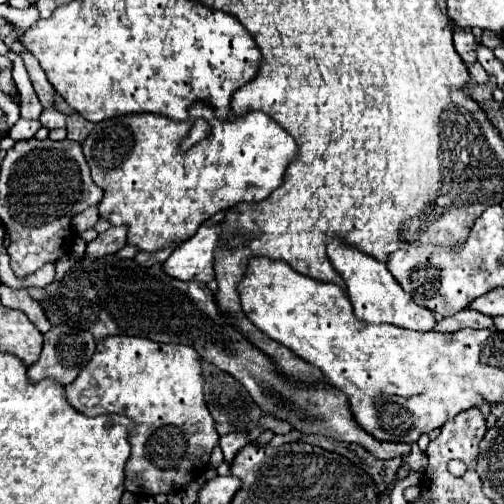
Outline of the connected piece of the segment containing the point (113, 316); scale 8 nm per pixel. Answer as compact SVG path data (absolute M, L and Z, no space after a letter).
M117 254L99 260L83 258L63 276L63 280L55 280L47 286L47 296L39 300L39 304L53 326L75 326L91 332L95 340L129 334L155 342L193 346L203 360L237 378L265 414L289 422L303 434L323 434L341 442L355 442L379 460L391 460L411 452L409 444L381 442L355 424L349 398L337 388L295 386L295 382L289 382L261 350L245 340L241 332L233 330L221 316L207 284L169 278L161 272L159 264L153 268L139 268L133 260L121 260Z

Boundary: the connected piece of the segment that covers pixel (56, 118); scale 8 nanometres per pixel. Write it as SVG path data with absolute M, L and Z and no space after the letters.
M45 108L39 116L39 122L43 128L51 130L51 128L65 128L65 114L57 112L55 108Z

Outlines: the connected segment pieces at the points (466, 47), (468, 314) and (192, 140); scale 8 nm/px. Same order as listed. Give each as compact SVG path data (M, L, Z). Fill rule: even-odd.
M457 28L455 34L453 34L453 40L455 40L455 50L457 54L463 58L463 62L469 66L473 62L477 62L477 46L479 42L475 40L475 36L469 32L469 30L463 30L463 28Z
M461 310L451 318L443 318L443 322L439 322L435 326L435 330L439 330L439 332L459 332L463 328L473 328L473 330L491 328L491 330L495 330L493 318L479 314L477 310Z
M195 120L187 137L181 142L181 150L189 150L193 144L197 144L199 141L207 137L211 132L209 128L211 128L211 126L209 126L207 120Z

